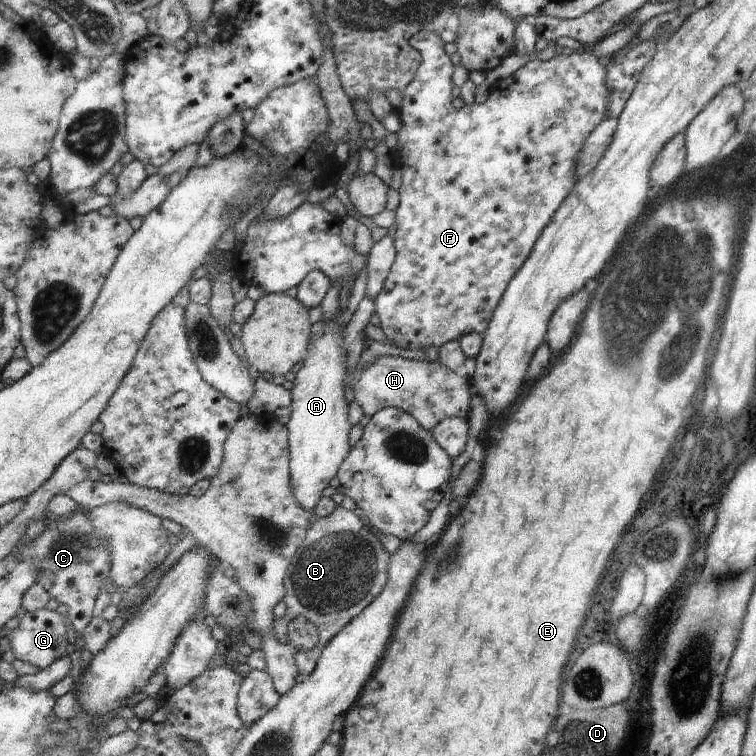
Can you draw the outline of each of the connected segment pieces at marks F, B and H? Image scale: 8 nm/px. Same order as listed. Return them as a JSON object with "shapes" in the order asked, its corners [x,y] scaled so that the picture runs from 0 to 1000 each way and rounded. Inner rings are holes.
{"shapes":[[[[554,42],[546,46],[546,63],[557,69],[560,78],[557,90],[550,104],[532,122],[532,139],[526,146],[532,168],[526,172],[526,189],[517,200],[520,220],[529,224],[533,235],[532,245],[526,250],[529,265],[524,279],[525,303],[521,311],[525,331],[525,344],[517,354],[517,360],[509,373],[507,386],[496,396],[497,415],[503,422],[507,439],[515,447],[515,455],[536,463],[565,463],[565,460],[583,460],[597,451],[610,450],[615,443],[630,439],[642,442],[647,434],[647,426],[655,415],[656,407],[661,405],[663,396],[667,394],[672,376],[683,368],[684,360],[694,352],[694,344],[702,336],[702,329],[716,304],[730,294],[731,284],[737,275],[757,254],[762,243],[761,217],[766,198],[771,188],[778,184],[779,176],[800,157],[800,93],[799,86],[775,65],[770,70],[749,67],[739,74],[731,74],[724,81],[706,78],[697,81],[692,89],[671,102],[661,114],[653,116],[640,136],[612,140],[604,146],[599,140],[599,93],[602,87],[597,77],[589,69],[589,57],[582,50],[582,45],[575,42]]],[[[446,671],[438,683],[414,693],[407,713],[393,728],[378,766],[377,820],[365,820],[365,840],[380,845],[382,825],[396,815],[411,820],[422,833],[422,854],[392,865],[397,892],[411,894],[435,851],[472,817],[515,770],[516,730],[501,710],[487,701],[485,692],[467,676]]],[[[507,471],[496,476],[464,509],[471,532],[483,548],[492,552],[511,540],[536,541],[567,570],[597,552],[618,554],[630,517],[620,499],[591,487],[581,475],[552,478],[528,471]]]]}

